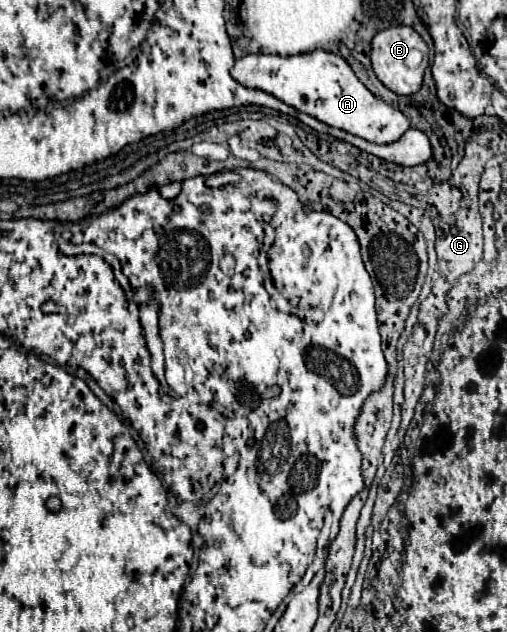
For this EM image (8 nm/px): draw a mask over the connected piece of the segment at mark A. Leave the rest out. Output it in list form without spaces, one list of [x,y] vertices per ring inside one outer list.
[[[322,48],[296,54],[296,56],[278,56],[278,54],[246,54],[236,60],[232,68],[232,78],[246,88],[264,90],[288,106],[314,116],[316,120],[346,130],[354,136],[376,144],[388,144],[398,140],[408,128],[408,118],[388,106],[384,100],[376,98],[352,72],[348,62],[332,52]]]

